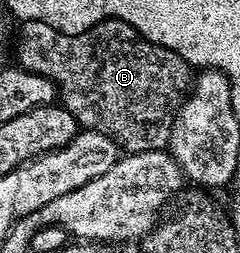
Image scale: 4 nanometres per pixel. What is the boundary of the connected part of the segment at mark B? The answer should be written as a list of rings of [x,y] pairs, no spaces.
[[[105,18],[85,32],[63,32],[41,20],[26,20],[19,26],[19,67],[51,77],[58,89],[59,103],[72,112],[77,125],[105,132],[121,145],[133,144],[131,147],[136,150],[167,145],[172,117],[194,80],[193,65],[187,60],[166,46],[150,42],[134,26],[121,20]]]

